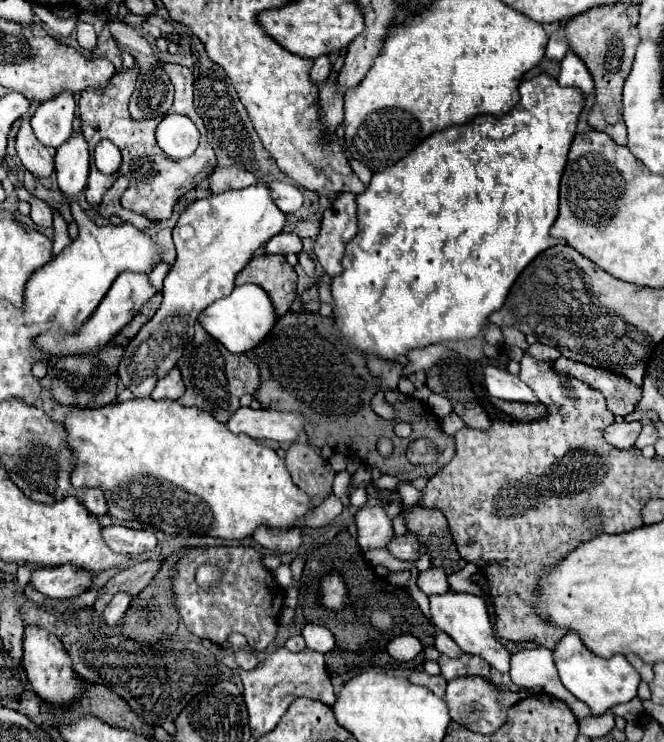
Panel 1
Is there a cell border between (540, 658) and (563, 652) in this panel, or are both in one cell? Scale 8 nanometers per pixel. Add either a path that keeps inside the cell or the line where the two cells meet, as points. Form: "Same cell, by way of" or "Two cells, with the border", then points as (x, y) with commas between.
Two cells, with the border (552, 650), (554, 665), (562, 685), (576, 699), (586, 703), (592, 710), (592, 713), (594, 713), (594, 716)

